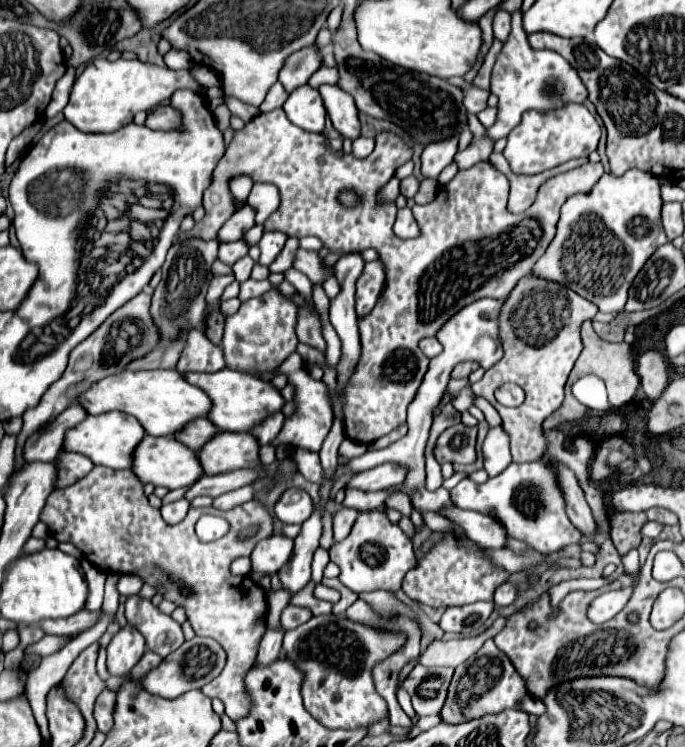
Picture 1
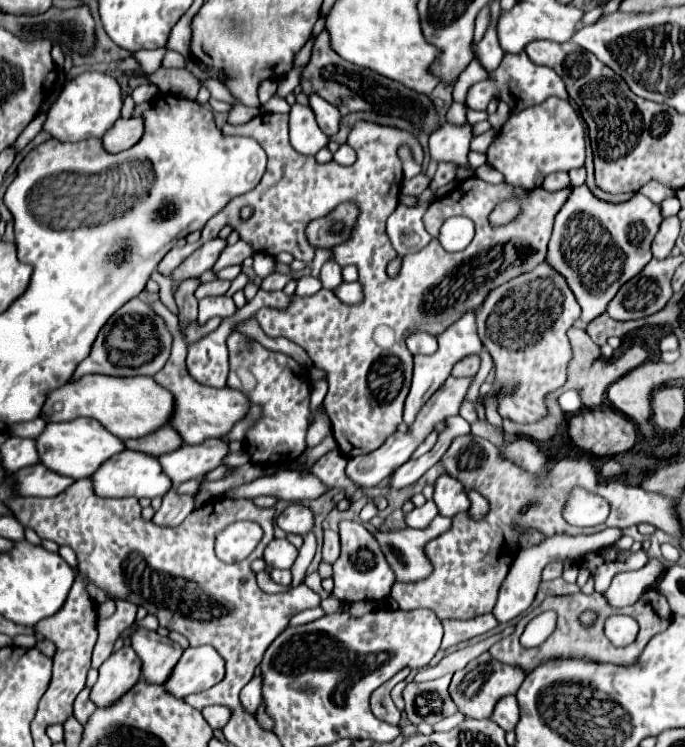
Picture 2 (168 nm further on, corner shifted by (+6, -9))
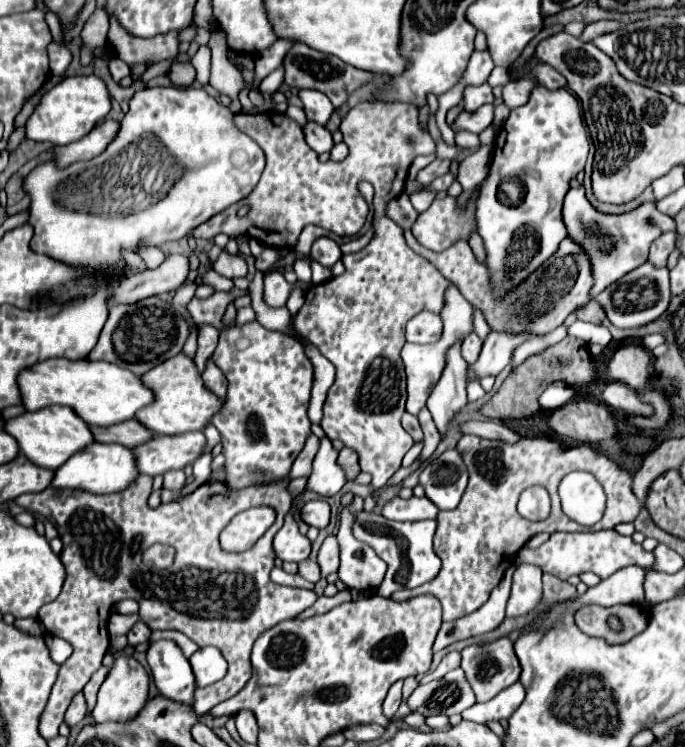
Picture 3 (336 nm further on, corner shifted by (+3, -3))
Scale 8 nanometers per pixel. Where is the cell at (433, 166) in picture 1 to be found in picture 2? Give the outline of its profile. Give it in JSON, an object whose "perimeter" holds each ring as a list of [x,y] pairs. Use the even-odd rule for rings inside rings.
{"perimeter":[[[445,121],[433,135],[429,137],[429,151],[433,161],[451,161],[467,167],[469,143],[473,139],[473,125],[451,125]]]}

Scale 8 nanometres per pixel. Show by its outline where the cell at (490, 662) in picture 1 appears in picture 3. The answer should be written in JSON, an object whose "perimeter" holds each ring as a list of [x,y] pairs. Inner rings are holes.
{"perimeter":[[[502,637],[490,645],[470,645],[462,651],[462,669],[466,673],[466,679],[476,695],[476,701],[488,701],[494,695],[498,695],[502,689],[510,687],[520,679],[520,663],[514,653],[514,643],[508,637]]]}

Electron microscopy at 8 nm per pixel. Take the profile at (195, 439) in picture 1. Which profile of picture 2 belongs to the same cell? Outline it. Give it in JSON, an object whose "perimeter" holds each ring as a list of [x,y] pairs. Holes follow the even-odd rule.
{"perimeter":[[[161,427],[145,437],[133,439],[133,441],[123,441],[125,449],[133,449],[133,451],[141,451],[147,453],[151,457],[159,457],[163,453],[171,453],[173,449],[181,447],[183,441],[179,439],[179,433],[173,431],[171,427]]]}

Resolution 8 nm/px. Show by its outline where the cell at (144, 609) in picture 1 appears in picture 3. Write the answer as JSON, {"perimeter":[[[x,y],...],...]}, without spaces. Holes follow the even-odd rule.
{"perimeter":[[[170,639],[148,641],[148,643],[150,645],[146,651],[146,659],[158,691],[168,699],[190,705],[196,685],[190,663],[184,657],[182,649]]]}

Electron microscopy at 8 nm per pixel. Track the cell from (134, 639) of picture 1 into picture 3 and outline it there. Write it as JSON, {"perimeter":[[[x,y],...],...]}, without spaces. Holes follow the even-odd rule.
{"perimeter":[[[120,655],[114,661],[112,669],[108,671],[108,675],[98,691],[98,701],[96,701],[96,707],[92,711],[94,721],[96,723],[128,721],[128,719],[136,717],[148,699],[148,683],[150,683],[150,677],[148,677],[146,669],[132,655]]]}

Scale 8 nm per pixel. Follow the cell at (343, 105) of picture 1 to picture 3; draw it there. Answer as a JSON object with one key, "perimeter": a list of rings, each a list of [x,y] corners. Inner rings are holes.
{"perimeter":[[[302,89],[298,95],[304,103],[306,117],[320,123],[320,125],[326,125],[328,119],[332,117],[332,113],[334,113],[334,107],[332,107],[330,99],[324,93],[312,91],[312,89]]]}

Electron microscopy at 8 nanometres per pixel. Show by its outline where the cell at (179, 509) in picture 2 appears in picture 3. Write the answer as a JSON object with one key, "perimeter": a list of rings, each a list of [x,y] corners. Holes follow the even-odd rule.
{"perimeter":[[[168,471],[168,475],[164,475],[164,489],[170,489],[170,491],[178,493],[176,501],[180,501],[184,497],[184,495],[180,495],[184,485],[186,485],[186,477],[184,477],[182,471]]]}

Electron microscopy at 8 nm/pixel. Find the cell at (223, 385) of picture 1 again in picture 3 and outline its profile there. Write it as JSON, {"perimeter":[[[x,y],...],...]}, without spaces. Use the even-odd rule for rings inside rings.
{"perimeter":[[[174,355],[174,359],[166,359],[156,369],[150,369],[142,375],[142,381],[148,383],[148,387],[154,391],[154,403],[144,407],[136,419],[146,425],[156,435],[180,435],[188,431],[202,431],[212,415],[224,407],[226,399],[220,399],[218,395],[212,395],[202,383],[202,377],[194,365],[194,361],[186,355]]]}

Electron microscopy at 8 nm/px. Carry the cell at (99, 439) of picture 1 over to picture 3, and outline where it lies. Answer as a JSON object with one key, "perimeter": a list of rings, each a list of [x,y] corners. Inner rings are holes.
{"perimeter":[[[60,405],[44,407],[34,413],[28,411],[16,419],[6,421],[4,429],[16,437],[22,453],[28,459],[32,459],[32,463],[52,469],[52,471],[60,467],[60,463],[66,463],[72,455],[76,455],[84,447],[92,445],[94,441],[94,435],[88,423],[84,423],[84,419],[80,419],[80,415],[76,415],[76,411],[72,411],[70,407],[60,407]]]}

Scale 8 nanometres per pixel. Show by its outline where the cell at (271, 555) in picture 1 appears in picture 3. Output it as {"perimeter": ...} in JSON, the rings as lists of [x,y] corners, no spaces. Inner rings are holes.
{"perimeter":[[[302,494],[293,499],[292,507],[286,515],[286,521],[284,521],[284,527],[276,533],[274,537],[274,551],[276,551],[276,557],[282,559],[282,561],[304,561],[308,559],[310,555],[310,541],[308,537],[300,535],[298,531],[298,523],[296,519],[292,517],[293,512],[299,505]]]}

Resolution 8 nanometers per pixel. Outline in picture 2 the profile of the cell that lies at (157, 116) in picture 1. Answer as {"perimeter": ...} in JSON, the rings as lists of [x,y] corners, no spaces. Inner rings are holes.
{"perimeter":[[[139,117],[117,119],[113,127],[101,137],[103,149],[107,153],[119,153],[133,147],[143,135],[143,121]]]}

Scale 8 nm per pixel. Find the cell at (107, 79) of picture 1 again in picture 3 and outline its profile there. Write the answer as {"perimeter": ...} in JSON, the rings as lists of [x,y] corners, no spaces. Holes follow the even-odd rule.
{"perimeter":[[[74,75],[60,81],[56,87],[44,93],[34,113],[26,121],[26,137],[34,141],[48,141],[52,145],[68,145],[92,131],[112,109],[112,97],[108,85],[98,75]]]}

